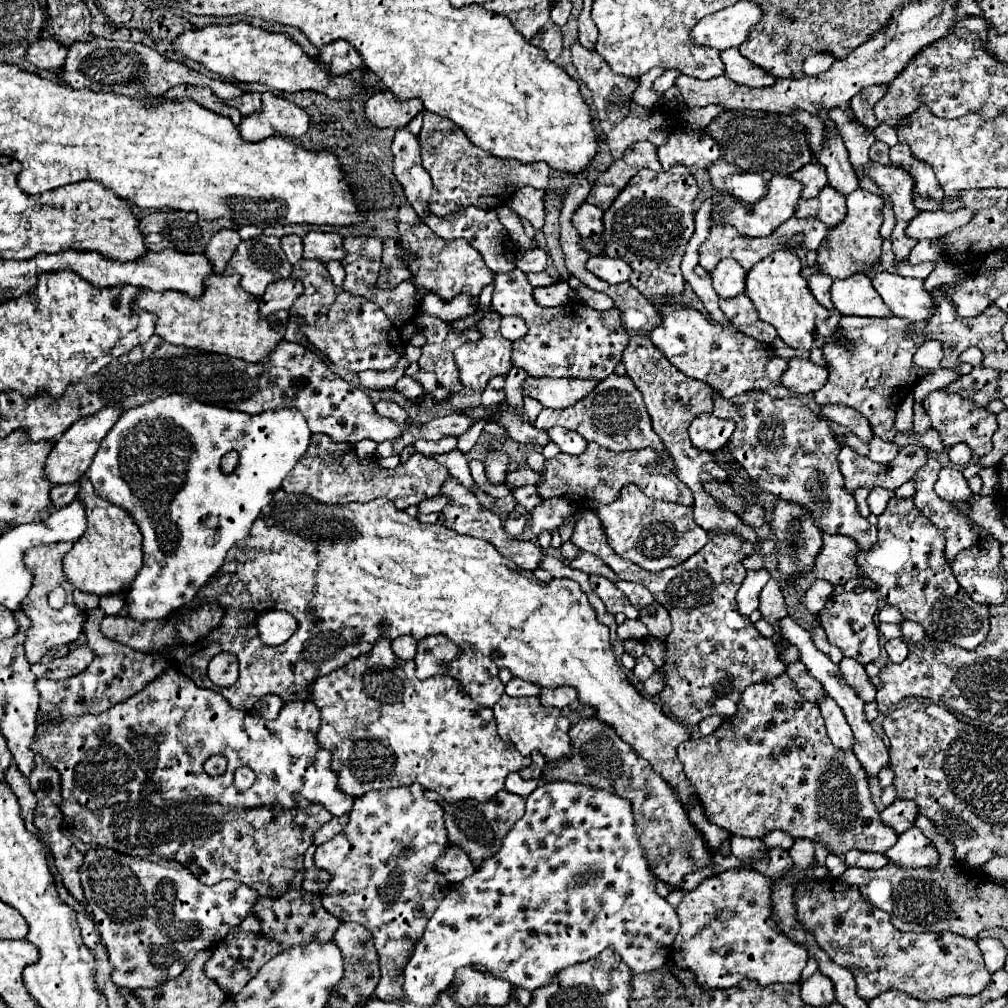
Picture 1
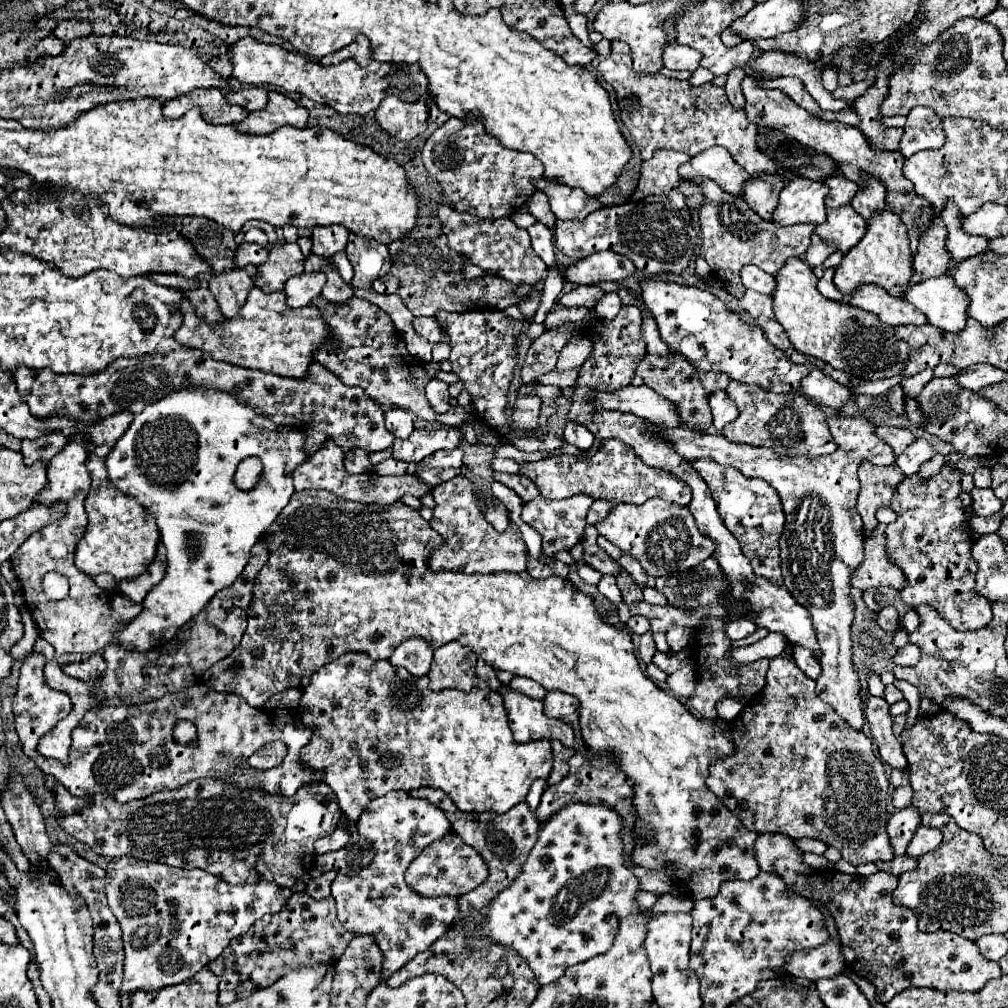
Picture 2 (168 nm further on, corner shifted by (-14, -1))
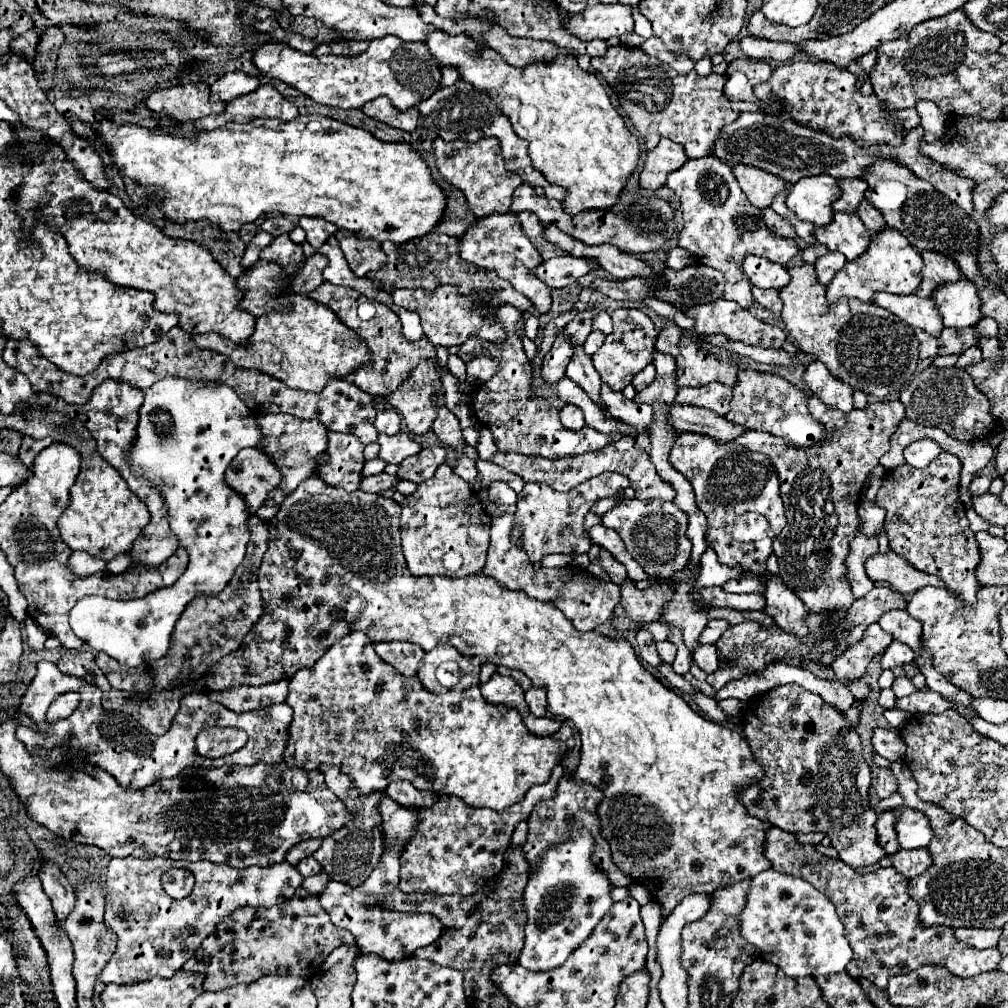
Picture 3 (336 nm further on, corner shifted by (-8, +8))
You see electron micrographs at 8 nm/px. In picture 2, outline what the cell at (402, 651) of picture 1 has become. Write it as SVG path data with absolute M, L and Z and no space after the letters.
M408 639L400 647L396 647L390 663L396 667L404 667L414 677L422 677L430 669L432 647L426 647L422 639Z

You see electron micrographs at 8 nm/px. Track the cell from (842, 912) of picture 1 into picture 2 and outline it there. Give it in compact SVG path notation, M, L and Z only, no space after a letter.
M764 833L756 839L756 859L762 871L780 875L792 891L804 895L806 899L826 903L826 907L834 913L848 965L876 987L880 1003L888 1003L894 995L908 987L978 991L988 979L1002 975L1000 965L984 959L972 941L948 931L918 931L914 911L894 905L892 901L898 877L884 871L870 877L854 877L836 869L810 869L804 863L798 871L798 857L802 857L802 853L786 835Z

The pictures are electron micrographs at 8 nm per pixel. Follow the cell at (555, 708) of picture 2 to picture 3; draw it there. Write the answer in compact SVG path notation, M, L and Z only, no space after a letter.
M530 688L526 692L526 704L534 716L546 716L548 714L548 700L544 688Z

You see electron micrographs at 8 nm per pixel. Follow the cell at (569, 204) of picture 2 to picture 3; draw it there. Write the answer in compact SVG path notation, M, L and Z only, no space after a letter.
M456 80L456 84L452 84L450 88L436 90L428 100L420 102L416 108L420 112L420 124L430 128L434 134L438 134L446 142L456 140L456 138L478 140L482 136L496 136L500 140L502 156L506 160L508 170L516 172L522 178L522 182L526 182L530 186L542 186L546 192L546 198L554 198L560 202L566 198L566 194L568 194L566 188L546 182L546 178L532 166L532 162L528 158L528 150L526 150L528 144L514 134L510 122L500 114L496 104L486 94L476 94L476 90L472 90L472 86L468 86L468 82Z

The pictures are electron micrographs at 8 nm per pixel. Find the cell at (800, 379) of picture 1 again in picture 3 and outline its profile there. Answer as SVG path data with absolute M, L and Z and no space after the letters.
M810 362L804 370L804 384L808 390L818 396L826 406L832 406L840 412L850 412L852 404L852 386L834 378L822 362Z

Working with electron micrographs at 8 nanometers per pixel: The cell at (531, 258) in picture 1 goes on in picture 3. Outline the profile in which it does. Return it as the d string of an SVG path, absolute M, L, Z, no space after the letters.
M530 212L518 214L518 220L520 220L520 224L522 224L522 228L524 228L528 238L536 238L536 236L540 236L544 232L544 228L540 226L540 220Z

